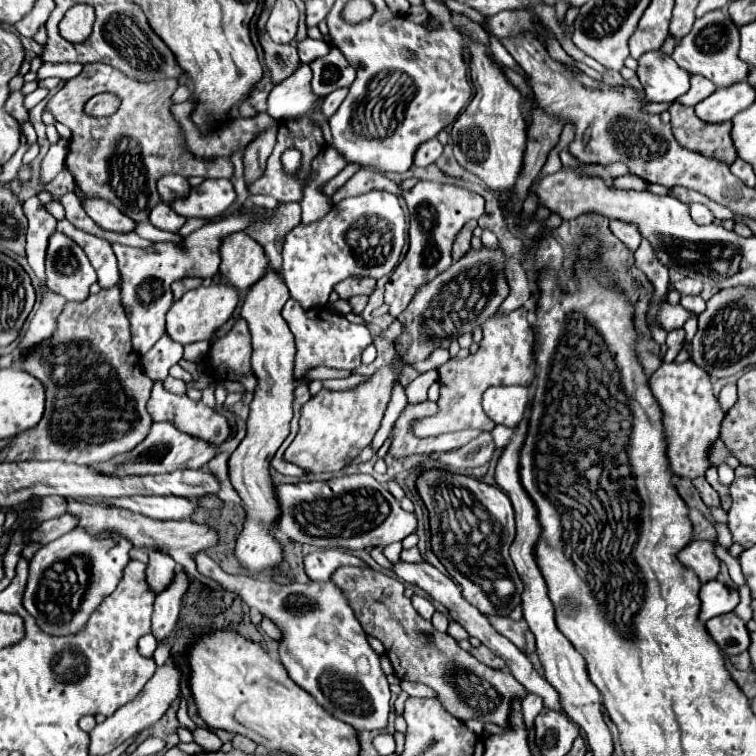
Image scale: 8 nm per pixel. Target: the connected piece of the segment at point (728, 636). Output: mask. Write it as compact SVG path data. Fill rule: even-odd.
M732 612L712 618L710 622L706 622L706 628L726 656L736 656L750 646L746 624Z

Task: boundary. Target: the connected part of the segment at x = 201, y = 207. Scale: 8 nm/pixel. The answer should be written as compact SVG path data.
M204 180L198 188L192 188L186 200L176 200L172 208L186 218L210 218L224 214L234 200L236 192L230 180Z

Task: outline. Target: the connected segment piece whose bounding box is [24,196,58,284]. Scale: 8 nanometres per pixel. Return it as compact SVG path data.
M32 196L24 202L24 212L28 218L28 232L26 232L26 258L34 274L40 278L40 282L46 282L44 262L46 262L46 248L50 234L56 230L56 218L46 210L46 206L38 200L38 196Z

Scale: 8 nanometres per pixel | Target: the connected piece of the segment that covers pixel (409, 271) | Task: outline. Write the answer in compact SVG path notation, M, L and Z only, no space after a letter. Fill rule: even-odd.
M420 180L412 190L402 192L402 196L410 212L410 248L386 284L386 304L390 306L390 314L402 312L422 286L426 286L452 264L450 250L456 232L462 228L462 224L466 224L466 220L480 218L484 214L484 198L460 186Z

